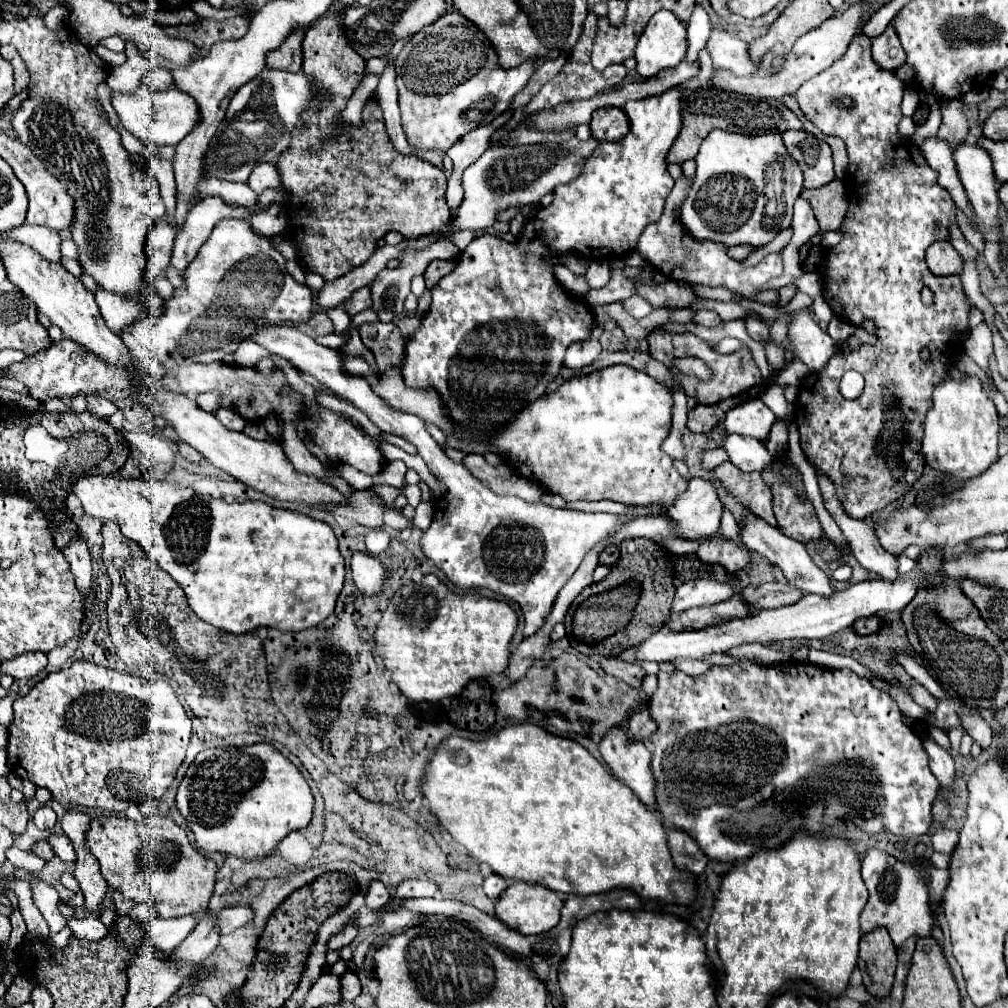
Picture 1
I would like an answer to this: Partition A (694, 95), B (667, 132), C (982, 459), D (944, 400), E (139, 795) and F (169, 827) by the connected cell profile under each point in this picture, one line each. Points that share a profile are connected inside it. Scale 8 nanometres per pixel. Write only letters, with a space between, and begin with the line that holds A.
A
B
C D
E
F

